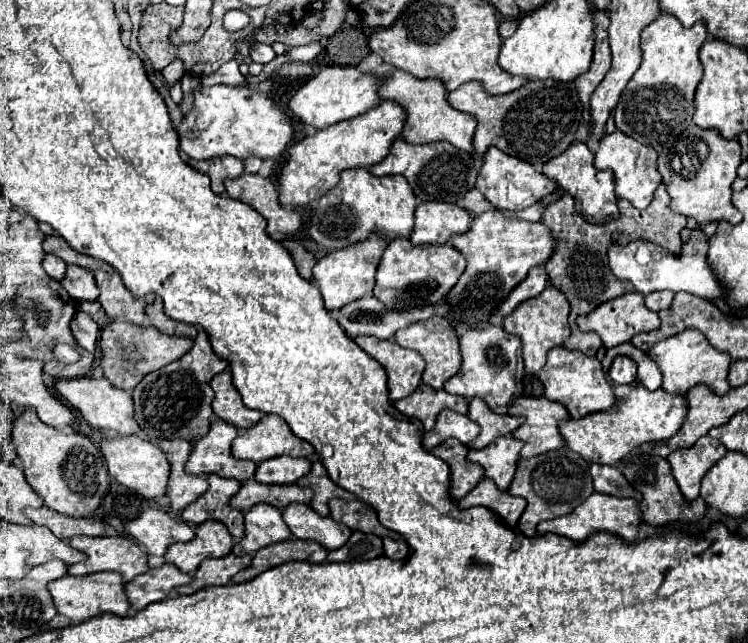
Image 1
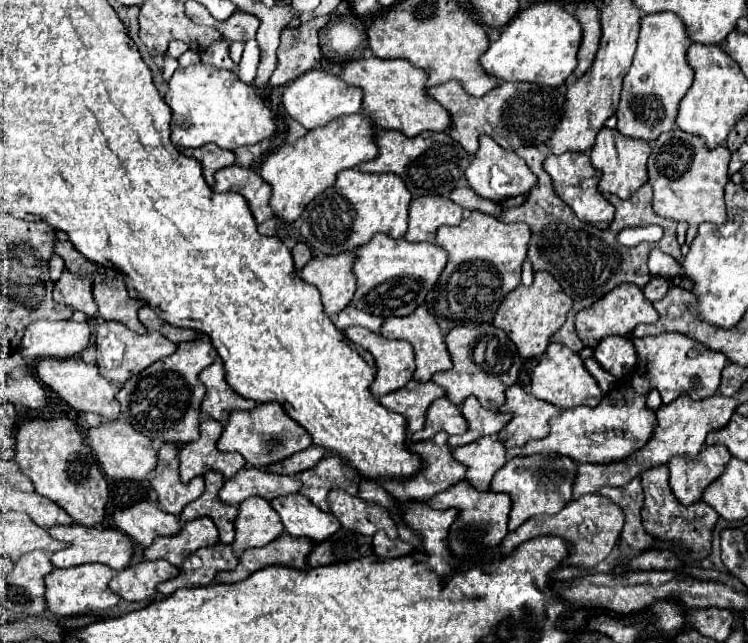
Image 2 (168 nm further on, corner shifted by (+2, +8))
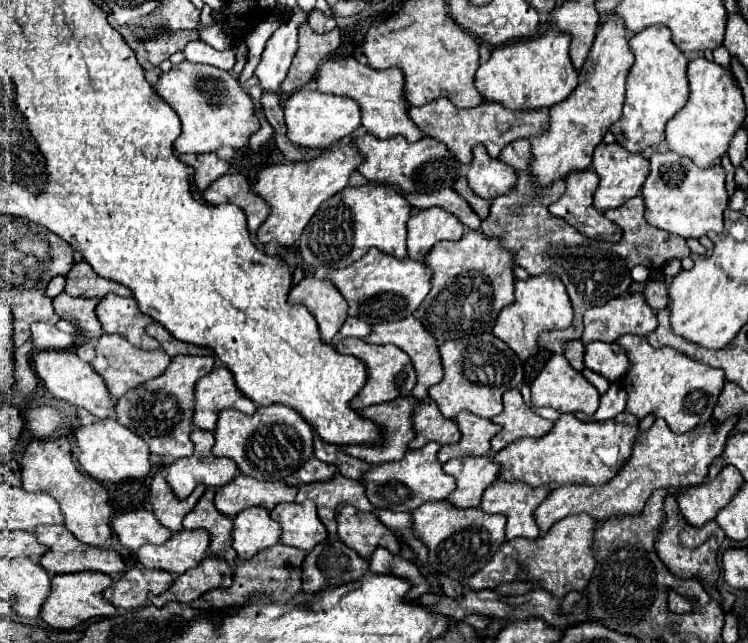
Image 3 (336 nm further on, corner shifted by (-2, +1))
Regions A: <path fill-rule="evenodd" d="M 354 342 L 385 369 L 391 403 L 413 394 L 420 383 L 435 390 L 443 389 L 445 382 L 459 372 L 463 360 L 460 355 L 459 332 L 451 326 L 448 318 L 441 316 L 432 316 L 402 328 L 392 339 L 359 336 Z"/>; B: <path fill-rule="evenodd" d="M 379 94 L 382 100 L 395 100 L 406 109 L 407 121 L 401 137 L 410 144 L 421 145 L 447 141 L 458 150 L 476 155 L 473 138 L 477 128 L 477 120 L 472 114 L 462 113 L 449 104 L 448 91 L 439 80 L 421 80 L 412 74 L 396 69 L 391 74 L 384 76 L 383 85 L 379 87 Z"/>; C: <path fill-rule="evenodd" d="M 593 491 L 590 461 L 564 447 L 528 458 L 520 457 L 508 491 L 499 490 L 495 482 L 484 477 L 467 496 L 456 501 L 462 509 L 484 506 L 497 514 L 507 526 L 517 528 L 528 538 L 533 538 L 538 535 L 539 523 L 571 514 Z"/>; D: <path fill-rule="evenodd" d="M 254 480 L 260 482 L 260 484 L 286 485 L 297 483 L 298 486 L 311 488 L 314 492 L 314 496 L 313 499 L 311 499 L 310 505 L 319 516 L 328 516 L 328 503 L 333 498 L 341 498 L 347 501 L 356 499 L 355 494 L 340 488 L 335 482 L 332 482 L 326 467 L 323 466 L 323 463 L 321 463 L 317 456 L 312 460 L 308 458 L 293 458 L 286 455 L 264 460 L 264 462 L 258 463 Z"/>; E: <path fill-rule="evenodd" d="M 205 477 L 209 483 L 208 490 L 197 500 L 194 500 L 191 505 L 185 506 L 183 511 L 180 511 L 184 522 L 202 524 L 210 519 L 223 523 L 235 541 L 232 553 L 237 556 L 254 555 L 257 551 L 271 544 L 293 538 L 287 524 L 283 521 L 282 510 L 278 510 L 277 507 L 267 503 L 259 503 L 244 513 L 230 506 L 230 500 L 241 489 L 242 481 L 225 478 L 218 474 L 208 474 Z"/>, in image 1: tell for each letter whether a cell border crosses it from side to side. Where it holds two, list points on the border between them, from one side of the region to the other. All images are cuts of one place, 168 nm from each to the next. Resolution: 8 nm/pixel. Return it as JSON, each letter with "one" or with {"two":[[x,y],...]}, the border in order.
{"A":{"two":[[392,338],[400,345],[414,349],[424,360],[425,364],[421,375],[422,382]]},"B":"one","C":{"two":[[507,493],[519,495],[526,501],[522,514],[518,518],[517,527]]},"D":{"two":[[311,460],[308,472],[299,477],[296,482]]},"E":{"two":[[244,513],[243,534],[235,542]]}}

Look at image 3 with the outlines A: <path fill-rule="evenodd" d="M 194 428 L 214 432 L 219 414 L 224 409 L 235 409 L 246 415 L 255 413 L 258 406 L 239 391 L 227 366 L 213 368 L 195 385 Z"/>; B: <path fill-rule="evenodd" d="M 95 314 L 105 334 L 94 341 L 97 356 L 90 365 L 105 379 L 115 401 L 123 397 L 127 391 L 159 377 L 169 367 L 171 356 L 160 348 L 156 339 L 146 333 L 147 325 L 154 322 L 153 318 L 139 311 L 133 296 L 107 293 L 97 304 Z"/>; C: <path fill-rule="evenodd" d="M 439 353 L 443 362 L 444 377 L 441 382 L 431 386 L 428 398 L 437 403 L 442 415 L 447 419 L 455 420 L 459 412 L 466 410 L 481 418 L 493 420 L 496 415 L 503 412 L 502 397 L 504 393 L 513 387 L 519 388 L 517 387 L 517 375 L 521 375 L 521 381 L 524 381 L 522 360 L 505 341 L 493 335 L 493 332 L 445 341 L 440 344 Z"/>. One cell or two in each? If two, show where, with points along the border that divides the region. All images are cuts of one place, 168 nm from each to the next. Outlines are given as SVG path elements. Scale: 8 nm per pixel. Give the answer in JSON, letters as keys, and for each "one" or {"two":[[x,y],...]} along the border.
{"A":"one","B":{"two":[[105,333],[119,332],[138,348],[159,348]]},"C":"one"}

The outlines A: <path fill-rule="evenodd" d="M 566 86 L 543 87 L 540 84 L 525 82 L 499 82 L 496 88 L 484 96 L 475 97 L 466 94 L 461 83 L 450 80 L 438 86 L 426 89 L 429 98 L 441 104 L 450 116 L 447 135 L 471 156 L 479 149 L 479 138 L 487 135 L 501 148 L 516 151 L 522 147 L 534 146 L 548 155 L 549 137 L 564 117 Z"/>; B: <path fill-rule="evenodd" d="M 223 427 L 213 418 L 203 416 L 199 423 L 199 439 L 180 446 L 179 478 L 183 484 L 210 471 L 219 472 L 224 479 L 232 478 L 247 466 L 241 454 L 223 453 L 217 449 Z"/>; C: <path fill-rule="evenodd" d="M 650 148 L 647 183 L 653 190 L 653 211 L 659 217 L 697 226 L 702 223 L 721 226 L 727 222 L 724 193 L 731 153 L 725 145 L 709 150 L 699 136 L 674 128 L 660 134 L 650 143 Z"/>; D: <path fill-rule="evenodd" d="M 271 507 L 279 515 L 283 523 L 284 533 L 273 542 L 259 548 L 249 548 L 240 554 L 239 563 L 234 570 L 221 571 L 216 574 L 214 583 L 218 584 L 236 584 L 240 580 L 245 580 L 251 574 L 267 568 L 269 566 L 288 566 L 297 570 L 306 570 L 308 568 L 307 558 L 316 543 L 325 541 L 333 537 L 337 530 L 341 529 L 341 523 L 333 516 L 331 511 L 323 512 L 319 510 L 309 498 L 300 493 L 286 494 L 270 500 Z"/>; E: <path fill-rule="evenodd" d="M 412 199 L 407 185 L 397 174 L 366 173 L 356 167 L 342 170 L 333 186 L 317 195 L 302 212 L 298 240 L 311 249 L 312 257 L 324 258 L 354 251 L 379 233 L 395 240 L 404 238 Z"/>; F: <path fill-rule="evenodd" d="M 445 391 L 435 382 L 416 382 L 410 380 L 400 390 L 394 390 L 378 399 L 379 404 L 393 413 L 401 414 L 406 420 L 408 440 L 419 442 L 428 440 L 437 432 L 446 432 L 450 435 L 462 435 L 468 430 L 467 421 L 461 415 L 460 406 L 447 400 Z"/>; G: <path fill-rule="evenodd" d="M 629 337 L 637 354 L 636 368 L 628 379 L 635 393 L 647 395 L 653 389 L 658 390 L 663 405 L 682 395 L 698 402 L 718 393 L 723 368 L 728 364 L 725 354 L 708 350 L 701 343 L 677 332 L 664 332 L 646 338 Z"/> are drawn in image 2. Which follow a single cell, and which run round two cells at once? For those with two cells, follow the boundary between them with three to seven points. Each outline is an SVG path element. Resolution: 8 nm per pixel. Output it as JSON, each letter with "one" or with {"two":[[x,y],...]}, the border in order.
{"A":"one","B":"one","C":"one","D":{"two":[[284,533],[286,532],[295,537],[308,537],[315,543]]},"E":"one","F":{"two":[[445,397],[438,397],[426,409],[424,425],[408,437]]},"G":"one"}

